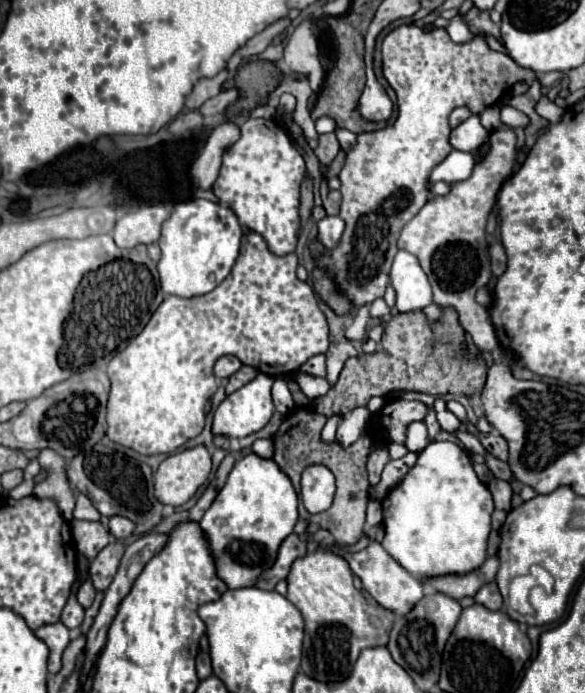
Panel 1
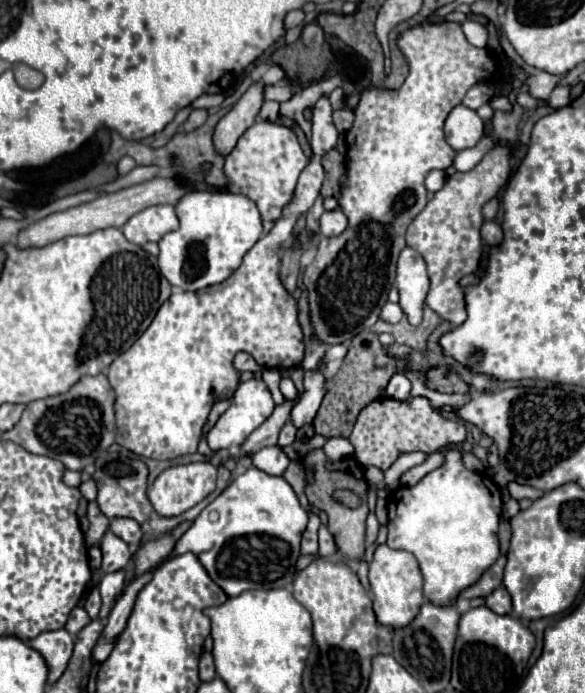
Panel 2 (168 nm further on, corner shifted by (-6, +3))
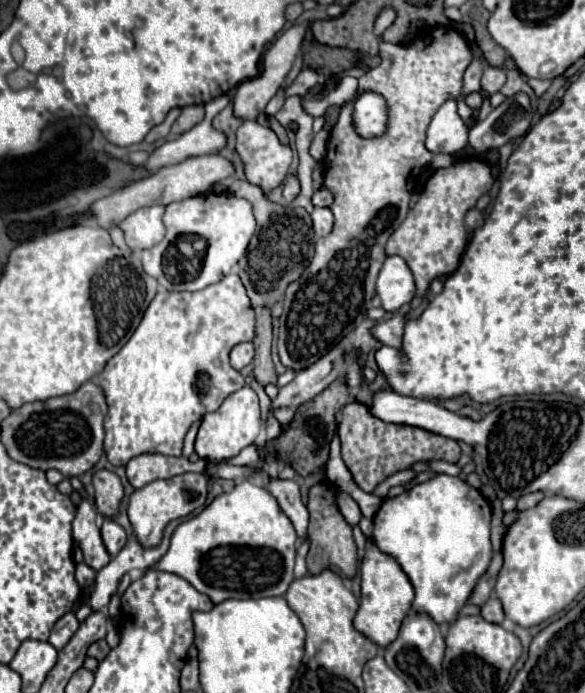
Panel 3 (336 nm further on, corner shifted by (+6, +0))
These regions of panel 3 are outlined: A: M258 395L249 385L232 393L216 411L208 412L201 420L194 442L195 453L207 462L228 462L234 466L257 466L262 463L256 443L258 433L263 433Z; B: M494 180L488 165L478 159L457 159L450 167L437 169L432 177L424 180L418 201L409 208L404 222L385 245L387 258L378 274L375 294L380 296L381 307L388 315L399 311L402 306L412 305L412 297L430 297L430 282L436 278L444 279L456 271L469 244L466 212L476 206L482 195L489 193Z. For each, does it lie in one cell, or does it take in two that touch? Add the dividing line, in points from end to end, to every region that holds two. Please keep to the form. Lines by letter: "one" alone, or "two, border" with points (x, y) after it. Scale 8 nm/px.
A: two, border (255, 444), (244, 447), (226, 461)
B: two, border (387, 256), (397, 254), (405, 262), (414, 279), (417, 296)

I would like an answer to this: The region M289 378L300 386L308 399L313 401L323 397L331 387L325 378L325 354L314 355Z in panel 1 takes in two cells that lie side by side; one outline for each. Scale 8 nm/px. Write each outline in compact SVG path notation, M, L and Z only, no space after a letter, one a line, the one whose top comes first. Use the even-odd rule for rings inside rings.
M325 354L314 355L299 370L314 376L325 376Z
M300 370L291 374L289 378L295 381L300 386L302 393L312 401L326 395L331 387L325 376L314 376Z

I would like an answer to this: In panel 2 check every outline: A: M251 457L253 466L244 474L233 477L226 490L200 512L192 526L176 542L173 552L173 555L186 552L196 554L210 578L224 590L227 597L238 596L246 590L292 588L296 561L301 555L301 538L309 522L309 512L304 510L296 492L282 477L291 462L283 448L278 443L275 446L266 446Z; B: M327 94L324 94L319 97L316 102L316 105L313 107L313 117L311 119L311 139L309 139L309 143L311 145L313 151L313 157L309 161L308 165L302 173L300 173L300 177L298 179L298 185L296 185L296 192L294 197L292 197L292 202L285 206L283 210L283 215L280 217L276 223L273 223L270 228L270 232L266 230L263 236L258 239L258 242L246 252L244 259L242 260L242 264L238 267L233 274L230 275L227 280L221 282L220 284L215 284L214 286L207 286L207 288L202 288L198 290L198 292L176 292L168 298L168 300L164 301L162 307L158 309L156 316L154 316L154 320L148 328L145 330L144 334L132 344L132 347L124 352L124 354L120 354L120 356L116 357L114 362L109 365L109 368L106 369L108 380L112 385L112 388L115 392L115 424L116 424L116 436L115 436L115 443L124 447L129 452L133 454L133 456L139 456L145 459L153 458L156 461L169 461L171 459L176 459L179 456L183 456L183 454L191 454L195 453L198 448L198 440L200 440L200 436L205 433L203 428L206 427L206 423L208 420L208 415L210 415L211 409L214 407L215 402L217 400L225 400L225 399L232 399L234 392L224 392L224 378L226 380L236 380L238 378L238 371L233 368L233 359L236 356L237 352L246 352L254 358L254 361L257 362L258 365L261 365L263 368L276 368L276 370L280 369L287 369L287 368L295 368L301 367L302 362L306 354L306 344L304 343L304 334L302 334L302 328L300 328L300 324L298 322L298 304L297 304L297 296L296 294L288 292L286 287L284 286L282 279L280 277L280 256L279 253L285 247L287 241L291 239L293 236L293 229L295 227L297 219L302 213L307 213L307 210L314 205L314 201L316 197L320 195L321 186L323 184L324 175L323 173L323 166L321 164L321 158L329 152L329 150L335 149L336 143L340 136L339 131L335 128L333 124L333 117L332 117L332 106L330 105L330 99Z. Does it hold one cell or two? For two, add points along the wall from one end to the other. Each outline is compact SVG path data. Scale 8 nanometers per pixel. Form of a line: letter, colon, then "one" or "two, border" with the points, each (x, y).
A: two, border (252, 466), (268, 474), (281, 476)
B: one

